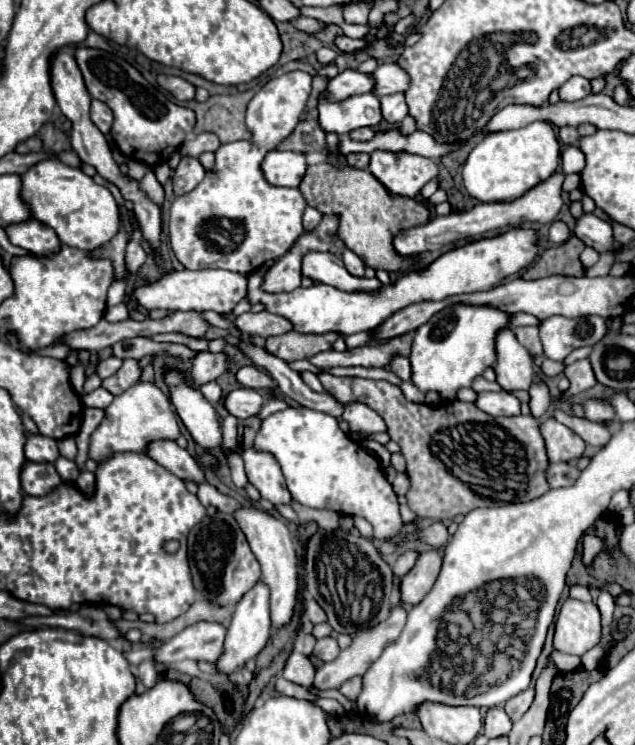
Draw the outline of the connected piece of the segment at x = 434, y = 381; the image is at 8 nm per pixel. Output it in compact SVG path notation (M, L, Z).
M451 303L423 323L411 347L411 381L421 391L435 391L443 401L453 401L457 389L471 387L473 377L481 375L497 361L495 339L501 329L511 323L511 313L493 305Z

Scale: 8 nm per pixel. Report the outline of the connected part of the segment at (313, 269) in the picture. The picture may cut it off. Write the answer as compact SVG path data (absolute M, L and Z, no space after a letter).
M309 251L303 255L301 261L301 275L309 277L317 283L325 283L343 291L377 291L381 283L373 279L357 279L351 277L341 261L341 257L329 253L329 251Z

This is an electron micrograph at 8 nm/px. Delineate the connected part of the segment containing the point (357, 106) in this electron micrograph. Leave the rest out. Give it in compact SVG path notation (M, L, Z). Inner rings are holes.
M321 91L317 99L317 123L325 133L345 135L361 127L381 123L381 107L377 95L351 95L343 101L329 101L329 93Z

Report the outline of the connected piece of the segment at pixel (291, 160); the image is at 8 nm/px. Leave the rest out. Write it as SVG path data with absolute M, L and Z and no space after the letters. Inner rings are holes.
M269 151L261 163L267 183L275 187L299 187L305 175L305 155L293 151Z

